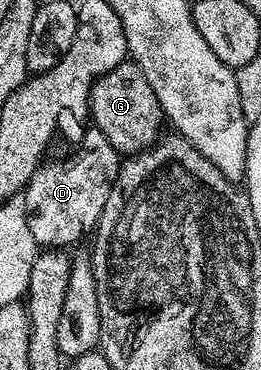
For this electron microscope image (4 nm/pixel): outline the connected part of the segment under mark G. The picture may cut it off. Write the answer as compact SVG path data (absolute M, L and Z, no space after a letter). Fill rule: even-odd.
M133 60L121 62L112 72L101 74L90 89L89 117L94 117L93 125L116 148L119 155L139 154L158 141L163 133L164 115L156 96L152 92L152 84L144 76L144 72Z

